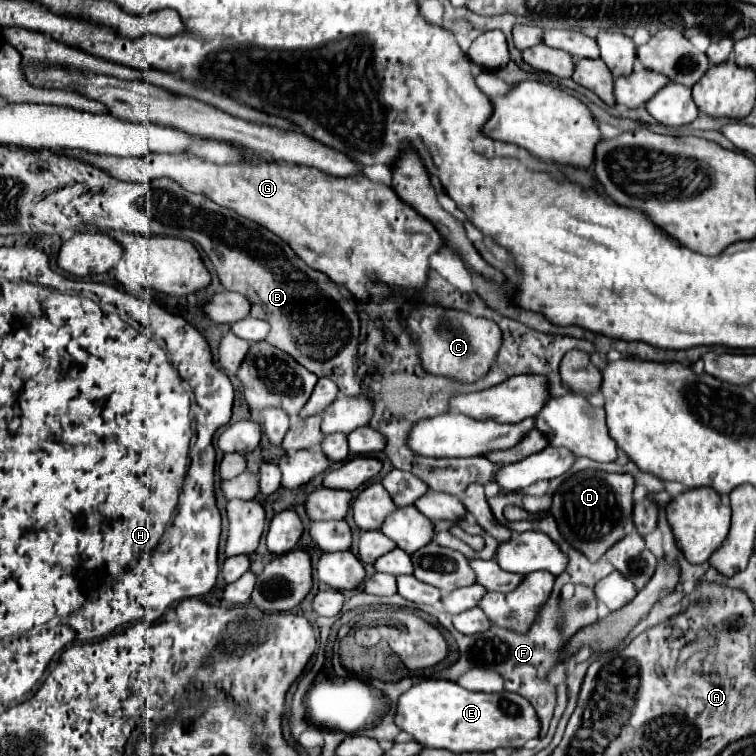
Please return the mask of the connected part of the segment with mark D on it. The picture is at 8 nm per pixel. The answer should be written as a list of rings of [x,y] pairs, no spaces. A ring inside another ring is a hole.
[[[584,469],[570,475],[552,495],[550,513],[558,523],[560,535],[590,561],[598,561],[618,539],[634,531],[632,523],[632,475]]]

